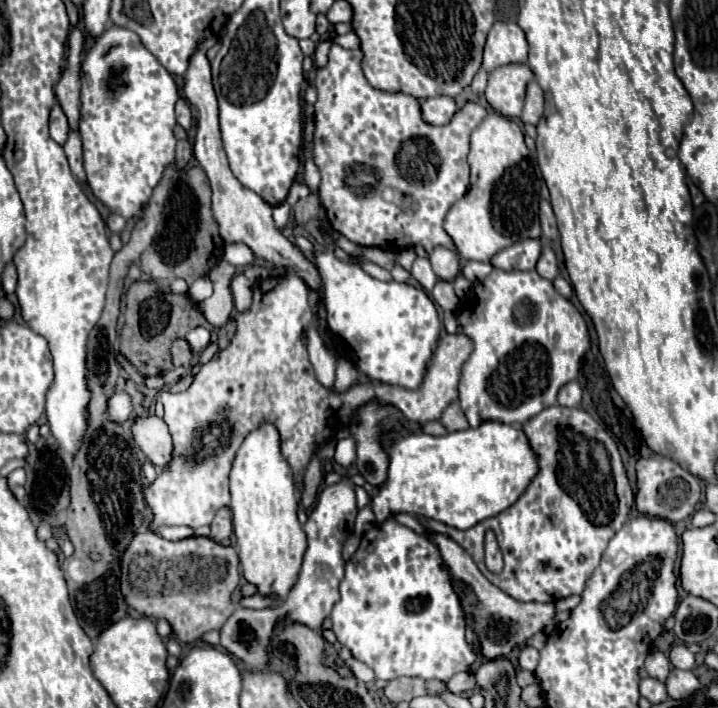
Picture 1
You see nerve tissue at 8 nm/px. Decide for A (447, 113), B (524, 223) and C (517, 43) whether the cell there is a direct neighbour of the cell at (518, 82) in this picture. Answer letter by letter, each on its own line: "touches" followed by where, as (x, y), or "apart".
A: apart
B: touches (503, 115)
C: touches (506, 64)

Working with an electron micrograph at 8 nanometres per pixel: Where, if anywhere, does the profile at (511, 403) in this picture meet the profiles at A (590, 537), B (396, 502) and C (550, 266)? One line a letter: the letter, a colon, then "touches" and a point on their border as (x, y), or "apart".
A: touches (538, 413)
B: touches (495, 421)
C: touches (542, 276)

